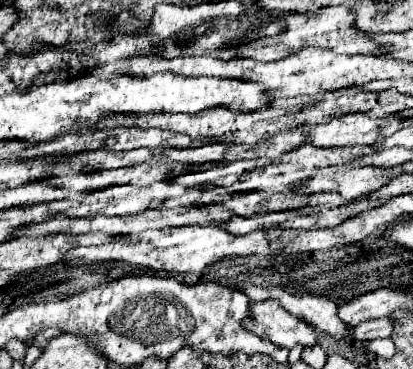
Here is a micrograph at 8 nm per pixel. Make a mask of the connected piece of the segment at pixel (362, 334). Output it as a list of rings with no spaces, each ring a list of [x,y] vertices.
[[[383,317],[383,319],[371,319],[363,321],[353,329],[353,339],[355,341],[367,341],[367,339],[379,339],[379,337],[391,337],[393,323]]]

